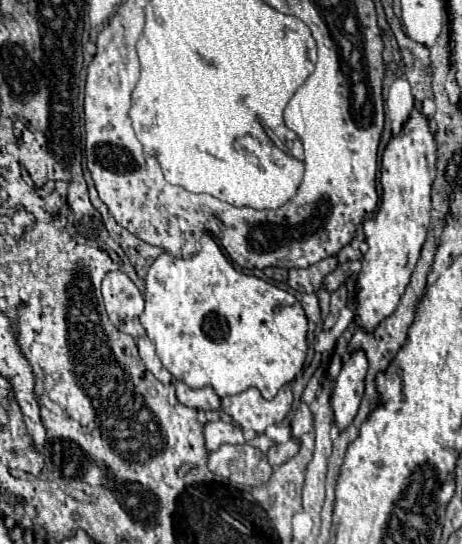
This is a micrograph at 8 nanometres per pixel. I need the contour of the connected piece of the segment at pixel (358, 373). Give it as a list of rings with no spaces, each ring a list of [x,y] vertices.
[[[355,349],[351,353],[351,359],[347,363],[343,363],[337,379],[335,379],[335,387],[333,387],[333,395],[331,395],[331,407],[335,413],[335,421],[339,425],[339,429],[345,429],[361,403],[363,397],[363,379],[367,373],[367,357],[363,349]]]

